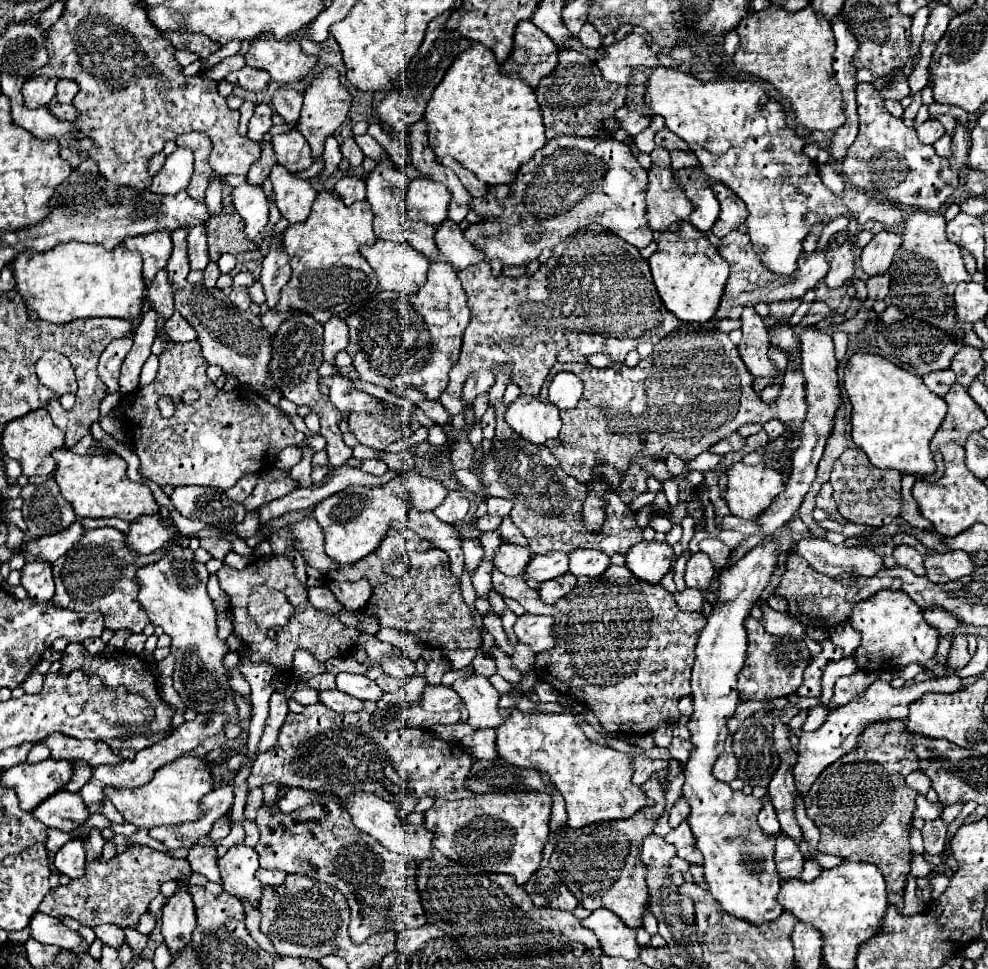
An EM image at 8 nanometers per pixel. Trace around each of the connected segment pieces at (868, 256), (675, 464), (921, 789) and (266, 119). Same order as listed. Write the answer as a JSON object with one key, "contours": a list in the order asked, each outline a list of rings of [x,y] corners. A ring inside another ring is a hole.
{"contours":[[[[881,230],[877,232],[871,242],[863,248],[861,252],[861,268],[869,276],[885,274],[891,266],[893,254],[901,244],[901,236],[891,232],[891,230]]],[[[669,454],[669,456],[665,458],[665,464],[667,464],[667,470],[671,472],[671,476],[681,476],[681,474],[683,474],[685,462],[683,462],[679,456],[675,456],[675,454]]],[[[915,770],[915,772],[911,772],[909,776],[907,776],[907,786],[909,788],[913,788],[917,794],[927,794],[929,792],[929,788],[931,788],[931,784],[929,784],[929,780],[927,780],[927,776],[923,776],[919,770]]],[[[257,104],[257,106],[255,106],[255,112],[253,112],[251,120],[249,120],[247,138],[259,142],[259,140],[263,138],[263,134],[269,132],[269,128],[273,126],[273,124],[271,124],[271,114],[273,114],[273,110],[269,110],[267,104]]]]}

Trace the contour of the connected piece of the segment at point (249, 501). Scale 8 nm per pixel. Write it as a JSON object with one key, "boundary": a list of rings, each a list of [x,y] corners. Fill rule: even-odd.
{"boundary":[[[269,470],[269,472],[263,472],[263,476],[259,478],[255,490],[251,492],[251,496],[247,496],[243,500],[243,506],[247,512],[271,502],[271,500],[277,500],[281,496],[287,496],[289,492],[293,492],[297,488],[297,482],[291,480],[291,476],[283,470]]]}

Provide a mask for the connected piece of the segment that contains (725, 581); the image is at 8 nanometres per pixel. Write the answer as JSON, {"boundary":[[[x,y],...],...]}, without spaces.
{"boundary":[[[771,538],[751,548],[737,564],[719,574],[719,596],[713,606],[713,614],[707,620],[707,626],[699,634],[695,648],[695,664],[691,676],[693,714],[687,722],[693,750],[689,762],[683,768],[683,798],[691,806],[689,824],[697,840],[697,848],[705,858],[703,870],[709,892],[725,912],[735,918],[749,920],[751,924],[763,924],[775,920],[781,914],[781,906],[777,904],[781,880],[775,868],[773,838],[765,836],[757,824],[757,814],[763,806],[761,800],[755,796],[745,796],[743,792],[733,792],[729,784],[713,778],[711,770],[715,760],[723,752],[723,744],[729,734],[727,720],[733,716],[739,704],[737,674],[747,652],[747,634],[743,622],[765,586],[771,582],[771,576],[777,568],[777,558],[779,542],[777,538]]]}

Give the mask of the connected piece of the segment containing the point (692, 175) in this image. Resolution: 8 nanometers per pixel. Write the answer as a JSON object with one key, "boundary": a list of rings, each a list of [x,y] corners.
{"boundary":[[[698,167],[681,170],[678,175],[681,180],[692,181],[691,184],[681,186],[693,204],[693,212],[689,216],[689,222],[697,230],[709,232],[719,216],[719,204],[717,204],[713,190],[711,190],[711,185],[706,182],[707,176]]]}

